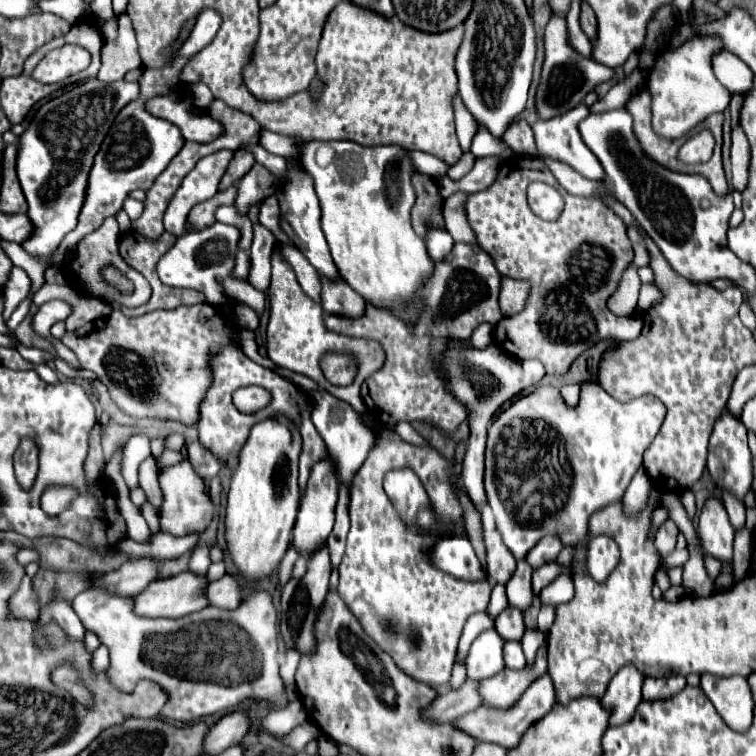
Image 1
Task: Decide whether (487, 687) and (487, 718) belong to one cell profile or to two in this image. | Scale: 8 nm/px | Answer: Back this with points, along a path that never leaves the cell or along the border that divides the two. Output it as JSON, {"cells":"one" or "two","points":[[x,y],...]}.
{"cells":"two","points":[[482,704],[500,710],[510,709],[531,686],[531,683],[535,682],[535,679],[548,673]]}

